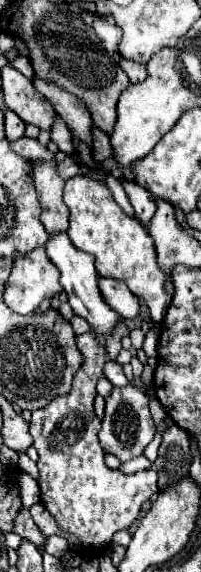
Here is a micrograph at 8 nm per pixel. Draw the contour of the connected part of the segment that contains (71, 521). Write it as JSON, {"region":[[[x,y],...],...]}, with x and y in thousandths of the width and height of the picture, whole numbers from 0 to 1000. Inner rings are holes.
{"region":[[[413,582],[383,589],[383,607],[413,617],[413,638],[383,649],[383,656],[363,659],[363,677],[323,694],[274,694],[234,712],[164,719],[164,733],[144,740],[144,753],[164,764],[164,781],[194,792],[194,855],[204,855],[204,879],[224,883],[224,890],[264,900],[264,907],[284,911],[294,925],[313,932],[373,935],[413,951],[413,962],[493,963],[512,967],[522,956],[552,953],[552,939],[572,928],[632,925],[692,900],[701,883],[751,872],[751,865],[781,862],[781,827],[771,820],[731,820],[731,823],[692,823],[662,830],[622,830],[602,823],[542,820],[512,806],[522,792],[493,778],[483,757],[502,750],[502,736],[493,729],[463,722],[463,698],[473,698],[473,673],[483,666],[512,659],[512,638],[532,631],[552,631],[542,617],[522,614],[522,607],[493,603],[493,596],[473,593],[463,582]]]}

